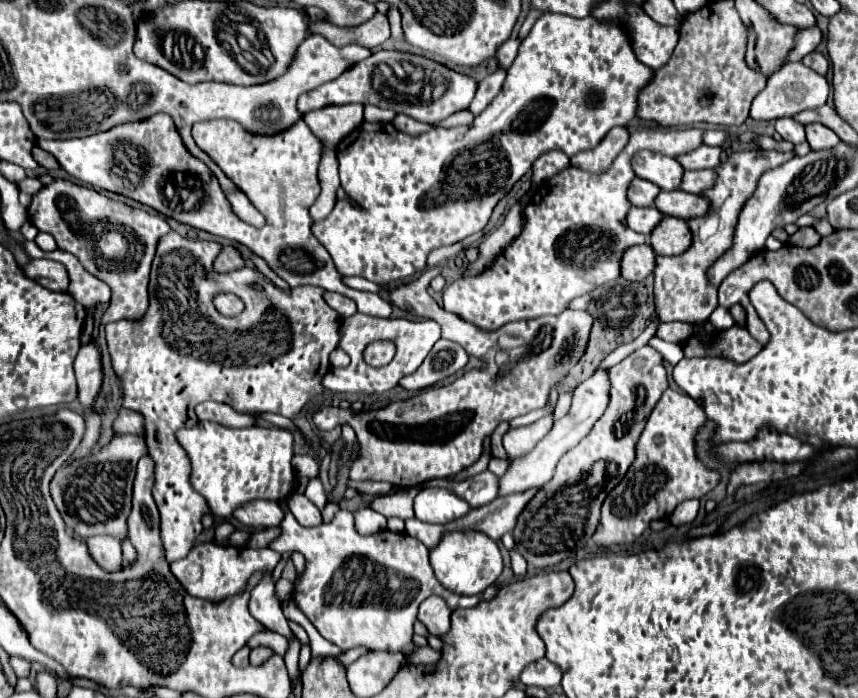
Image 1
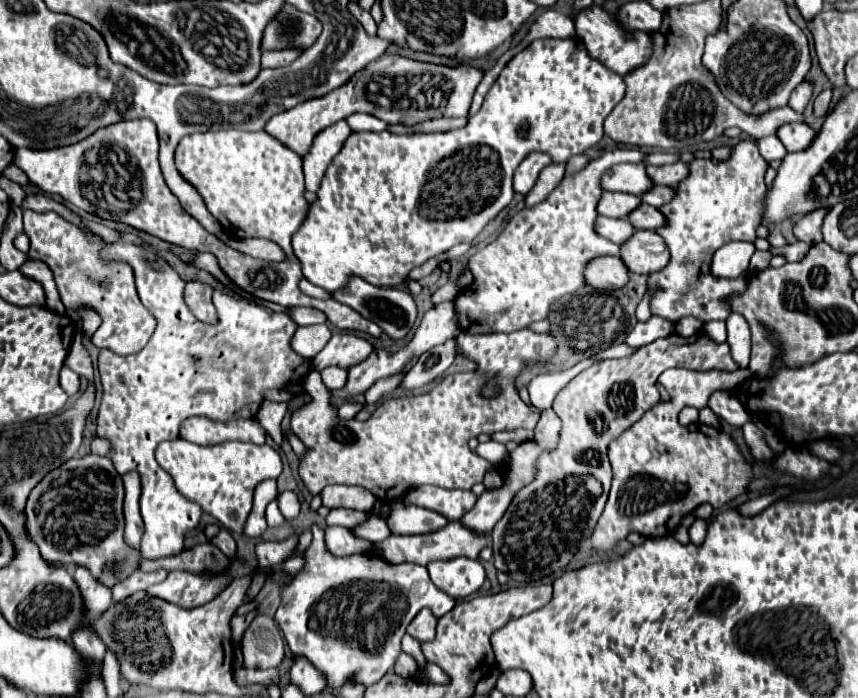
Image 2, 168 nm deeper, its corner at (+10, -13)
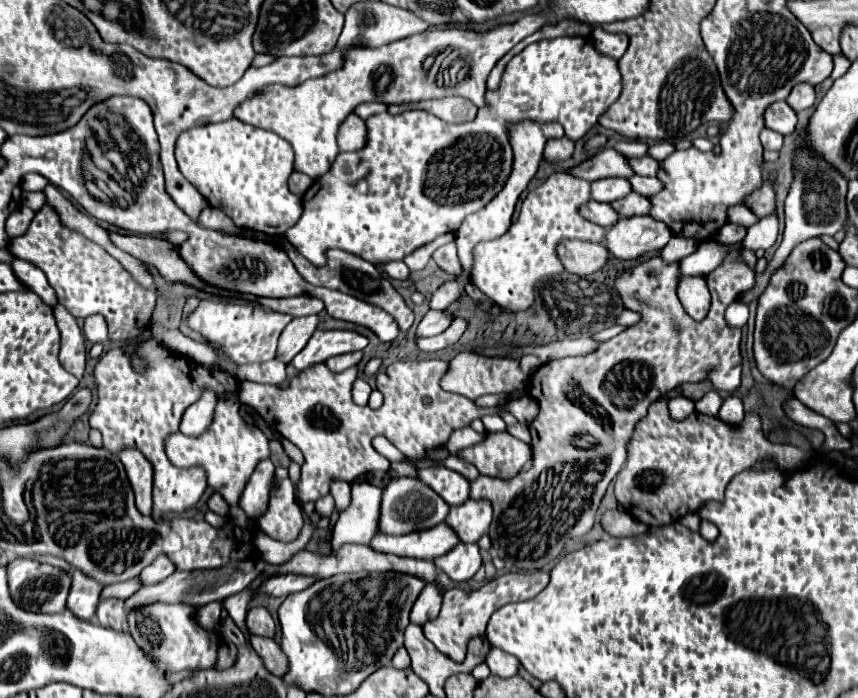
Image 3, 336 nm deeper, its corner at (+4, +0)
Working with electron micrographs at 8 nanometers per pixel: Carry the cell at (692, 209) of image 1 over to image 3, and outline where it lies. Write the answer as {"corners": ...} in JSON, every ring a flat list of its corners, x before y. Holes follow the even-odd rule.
{"corners":[[630,192,622,200,612,202,616,212,622,212,622,216,640,216,650,212,650,200,638,192]]}

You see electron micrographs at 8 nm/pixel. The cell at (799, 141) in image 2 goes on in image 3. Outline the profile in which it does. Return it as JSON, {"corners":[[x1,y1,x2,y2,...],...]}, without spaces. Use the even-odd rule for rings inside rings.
{"corners":[[774,102,766,112,764,112,764,120,766,120,766,126,788,136,796,130,796,124,798,124,798,116,796,112,786,104,786,102]]}

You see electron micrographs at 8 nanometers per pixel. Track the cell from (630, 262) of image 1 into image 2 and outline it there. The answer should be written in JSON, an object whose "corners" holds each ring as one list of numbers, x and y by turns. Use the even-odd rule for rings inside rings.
{"corners":[[596,257,586,263,584,281,594,289,612,291,626,285,628,269,624,269,620,257]]}

